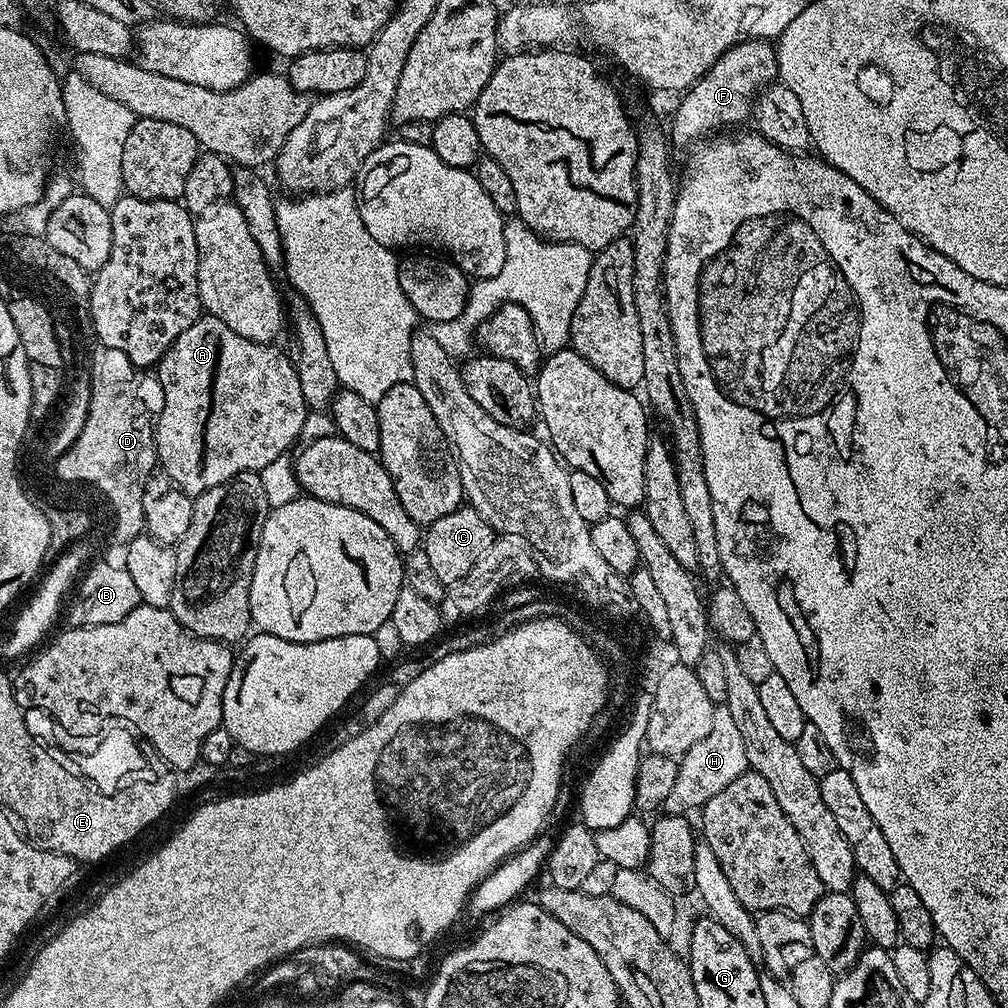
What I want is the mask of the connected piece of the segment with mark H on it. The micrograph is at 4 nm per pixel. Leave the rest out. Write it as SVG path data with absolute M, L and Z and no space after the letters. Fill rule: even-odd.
M717 706L714 710L714 723L706 738L694 742L690 750L686 750L678 760L678 778L674 782L674 790L666 794L662 805L663 811L668 814L688 814L691 808L703 809L714 794L730 786L734 778L738 778L743 772L749 771L746 758L746 742L742 742L742 733L738 725L734 723L734 717L730 710L723 706Z

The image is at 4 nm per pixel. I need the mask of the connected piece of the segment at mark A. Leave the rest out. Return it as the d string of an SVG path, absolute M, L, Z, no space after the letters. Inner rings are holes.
M201 315L200 319L194 322L194 326L190 326L190 330L182 330L182 334L178 334L178 338L166 350L160 363L155 365L155 372L157 378L160 379L160 392L164 395L164 405L160 408L160 417L155 417L154 420L156 459L163 475L169 476L187 496L193 498L200 496L206 490L234 478L240 472L258 474L263 468L270 466L270 462L274 462L279 456L285 455L289 451L287 448L296 439L301 439L304 423L310 409L308 403L302 398L302 386L296 373L295 363L289 357L287 360L272 344L255 344L242 338L242 334L234 334L234 330L230 330L230 326L226 326L226 322L222 322L217 316Z

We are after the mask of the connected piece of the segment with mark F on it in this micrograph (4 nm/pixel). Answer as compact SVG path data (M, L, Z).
M750 38L724 52L722 58L683 96L672 120L671 141L691 145L713 132L741 125L754 110L756 96L778 77L777 47L766 38Z

